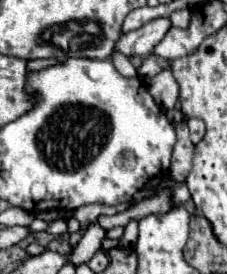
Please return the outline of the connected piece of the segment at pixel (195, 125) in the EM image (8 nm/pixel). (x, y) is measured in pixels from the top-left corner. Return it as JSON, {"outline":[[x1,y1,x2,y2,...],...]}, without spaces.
{"outline":[[188,119,186,123,188,123,188,129,190,129,190,141,198,143,204,137,204,133,206,133,204,121,200,121,200,119]]}

